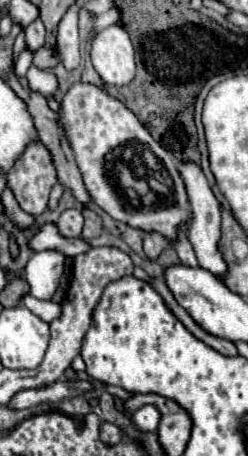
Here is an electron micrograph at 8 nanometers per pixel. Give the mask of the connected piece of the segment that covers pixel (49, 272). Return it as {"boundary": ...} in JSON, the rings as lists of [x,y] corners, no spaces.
{"boundary":[[[41,251],[35,253],[27,267],[25,267],[25,279],[31,287],[31,295],[43,301],[49,301],[59,285],[59,279],[63,275],[63,263],[65,255],[57,251]]]}

